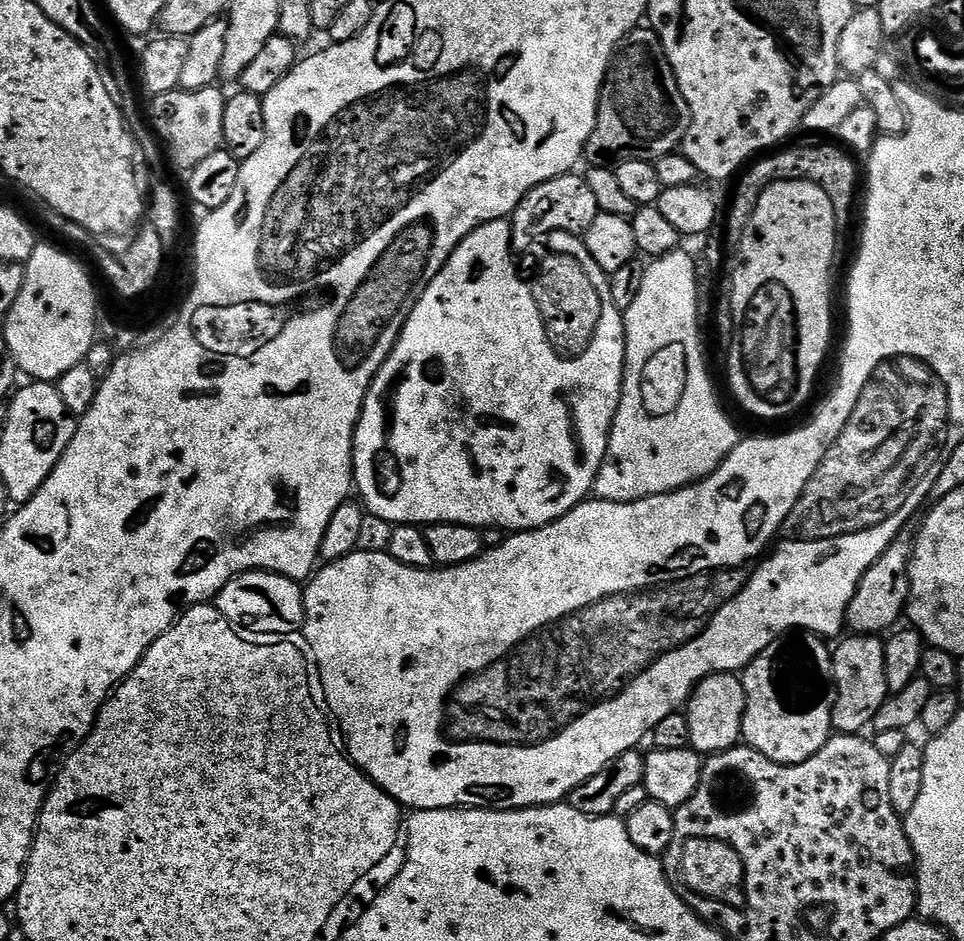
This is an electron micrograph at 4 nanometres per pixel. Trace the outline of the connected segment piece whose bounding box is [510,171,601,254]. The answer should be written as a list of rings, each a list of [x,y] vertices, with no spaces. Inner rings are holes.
[[[570,171],[550,178],[531,188],[526,194],[526,198],[522,198],[520,205],[512,211],[510,223],[513,253],[520,254],[520,252],[526,251],[535,240],[540,240],[543,236],[550,235],[551,232],[582,234],[586,230],[590,230],[594,218],[598,218],[600,212],[594,193],[590,190],[590,186],[586,186],[583,175]]]

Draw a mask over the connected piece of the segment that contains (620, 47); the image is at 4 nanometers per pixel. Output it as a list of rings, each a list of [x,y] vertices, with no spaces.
[[[637,26],[621,38],[612,53],[612,62],[608,65],[608,74],[600,88],[600,105],[596,111],[594,130],[584,147],[583,159],[594,168],[615,166],[623,160],[642,158],[653,162],[675,152],[684,143],[688,129],[688,103],[678,90],[674,70],[664,53],[664,43],[651,26]]]

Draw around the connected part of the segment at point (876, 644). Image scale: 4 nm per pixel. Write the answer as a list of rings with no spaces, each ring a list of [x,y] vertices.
[[[849,635],[849,640],[841,639],[840,645],[835,645],[832,653],[832,669],[836,679],[836,701],[832,711],[832,726],[840,734],[860,734],[871,725],[878,714],[882,702],[886,702],[890,695],[886,682],[886,654],[884,640],[880,636]]]

